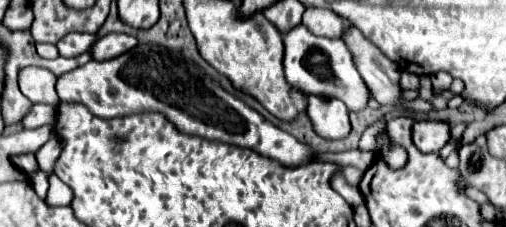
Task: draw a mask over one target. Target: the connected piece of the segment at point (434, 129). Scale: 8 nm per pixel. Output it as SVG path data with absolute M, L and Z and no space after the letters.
M415 122L413 124L413 144L419 152L439 152L449 140L449 126L445 122Z

